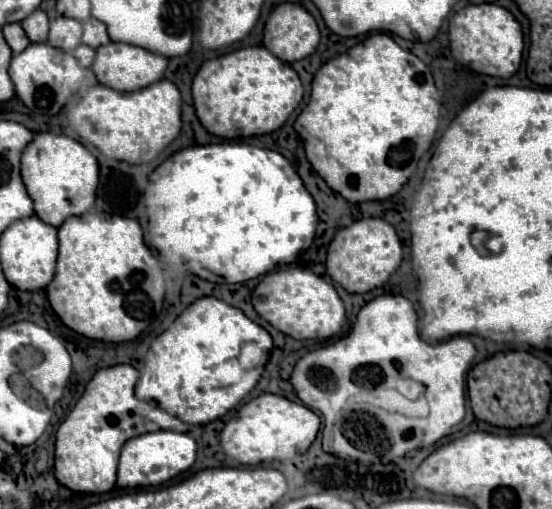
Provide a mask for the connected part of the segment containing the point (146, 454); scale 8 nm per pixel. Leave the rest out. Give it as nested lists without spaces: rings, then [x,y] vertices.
[[[158,430],[130,438],[122,446],[120,464],[118,464],[118,488],[136,488],[136,486],[158,486],[170,478],[186,472],[196,460],[196,442],[188,434]]]

